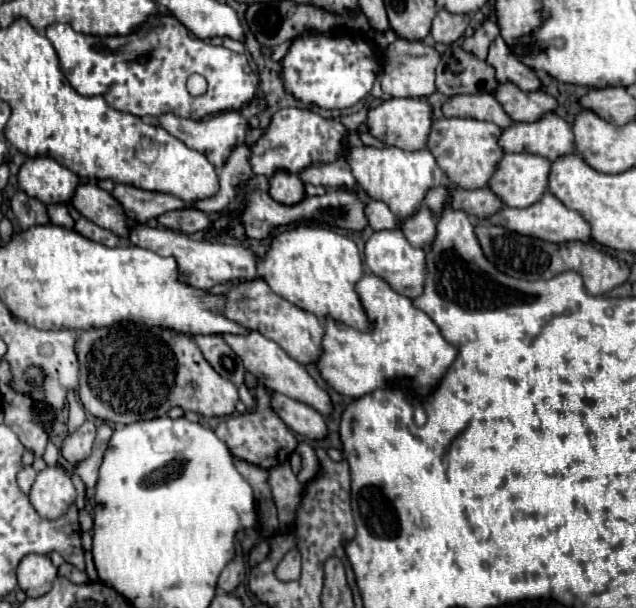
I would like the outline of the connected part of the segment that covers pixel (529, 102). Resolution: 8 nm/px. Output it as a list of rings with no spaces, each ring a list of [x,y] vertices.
[[[506,82],[498,84],[494,98],[502,104],[504,112],[514,120],[514,122],[532,122],[540,120],[540,116],[552,112],[558,102],[554,96],[536,90],[536,92],[522,92],[516,84]]]

